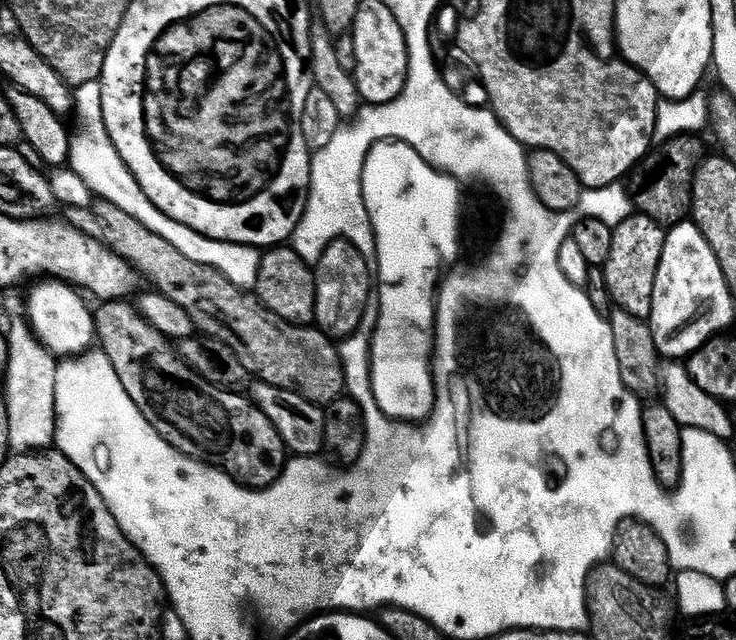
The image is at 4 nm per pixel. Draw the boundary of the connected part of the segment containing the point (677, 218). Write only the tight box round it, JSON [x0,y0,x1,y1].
[630,135,705,230]

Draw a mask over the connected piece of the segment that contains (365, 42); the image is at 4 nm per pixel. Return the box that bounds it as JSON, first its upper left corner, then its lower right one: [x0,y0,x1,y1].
[350,6,409,106]

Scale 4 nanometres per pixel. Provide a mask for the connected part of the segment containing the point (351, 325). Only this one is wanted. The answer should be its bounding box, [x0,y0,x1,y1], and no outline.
[315,241,370,340]

